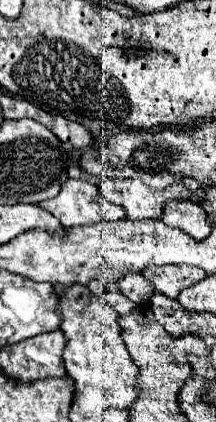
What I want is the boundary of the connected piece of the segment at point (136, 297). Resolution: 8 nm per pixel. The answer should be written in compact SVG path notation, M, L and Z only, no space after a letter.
M128 273L128 277L122 277L118 281L118 287L136 305L148 303L150 297L152 297L152 293L154 293L152 285L148 285L148 281L140 273Z

